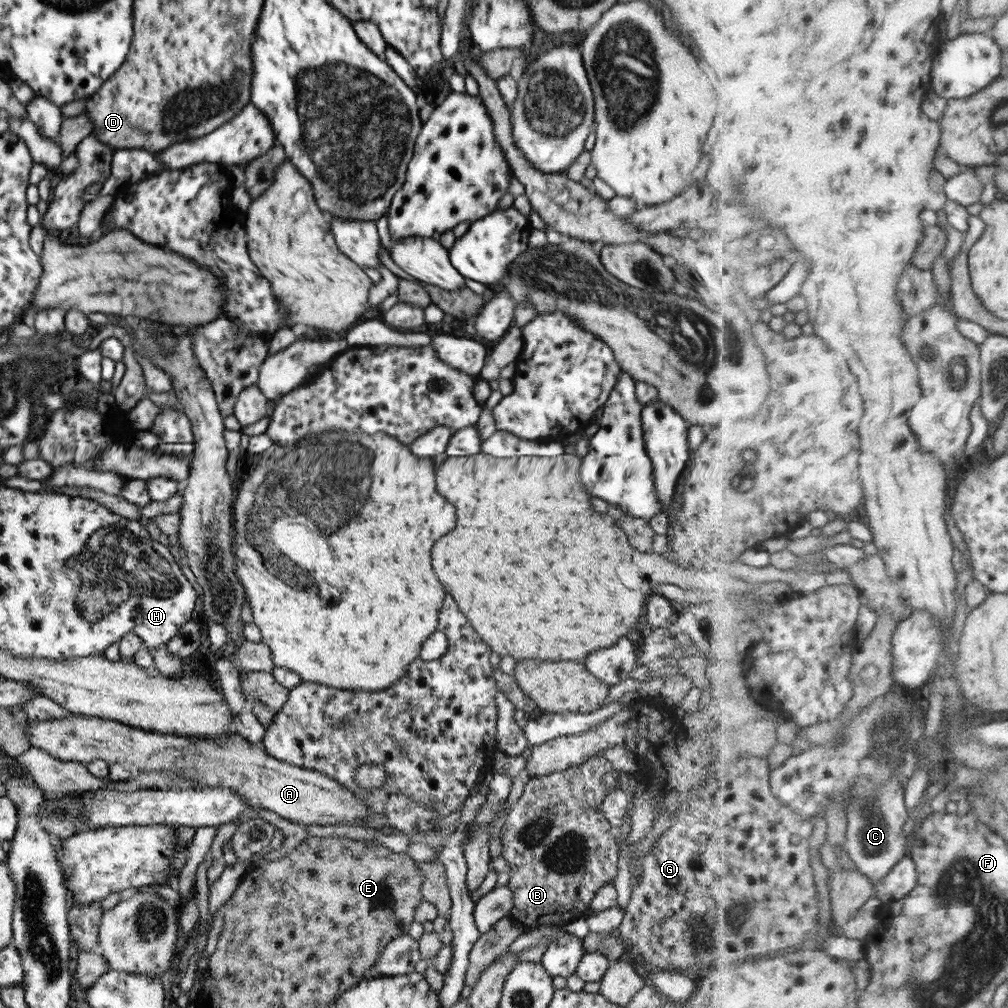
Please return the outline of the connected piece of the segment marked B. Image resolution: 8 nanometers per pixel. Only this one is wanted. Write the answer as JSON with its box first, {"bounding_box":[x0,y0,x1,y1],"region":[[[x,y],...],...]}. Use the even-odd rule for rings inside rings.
{"bounding_box":[496,754,619,930],"region":[[[601,754],[592,755],[581,764],[565,770],[530,777],[517,801],[511,804],[506,821],[497,834],[502,850],[496,855],[507,862],[505,887],[511,890],[513,901],[513,908],[507,916],[515,919],[519,927],[530,930],[543,925],[563,925],[584,916],[595,891],[615,877],[615,866],[619,860],[617,842],[614,830],[600,808],[607,790],[610,790],[603,785],[601,778],[609,770],[609,761]]]}

